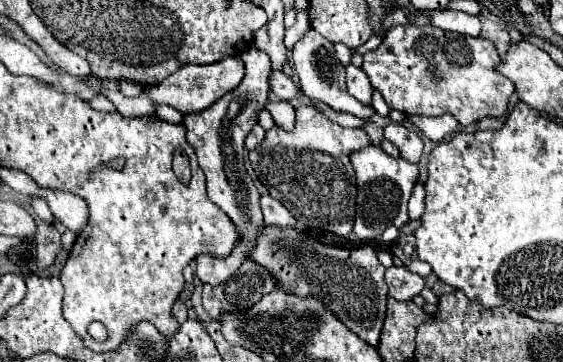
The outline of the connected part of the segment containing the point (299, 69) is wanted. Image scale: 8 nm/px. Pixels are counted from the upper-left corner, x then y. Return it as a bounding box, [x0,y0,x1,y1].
[291,30,375,120]

